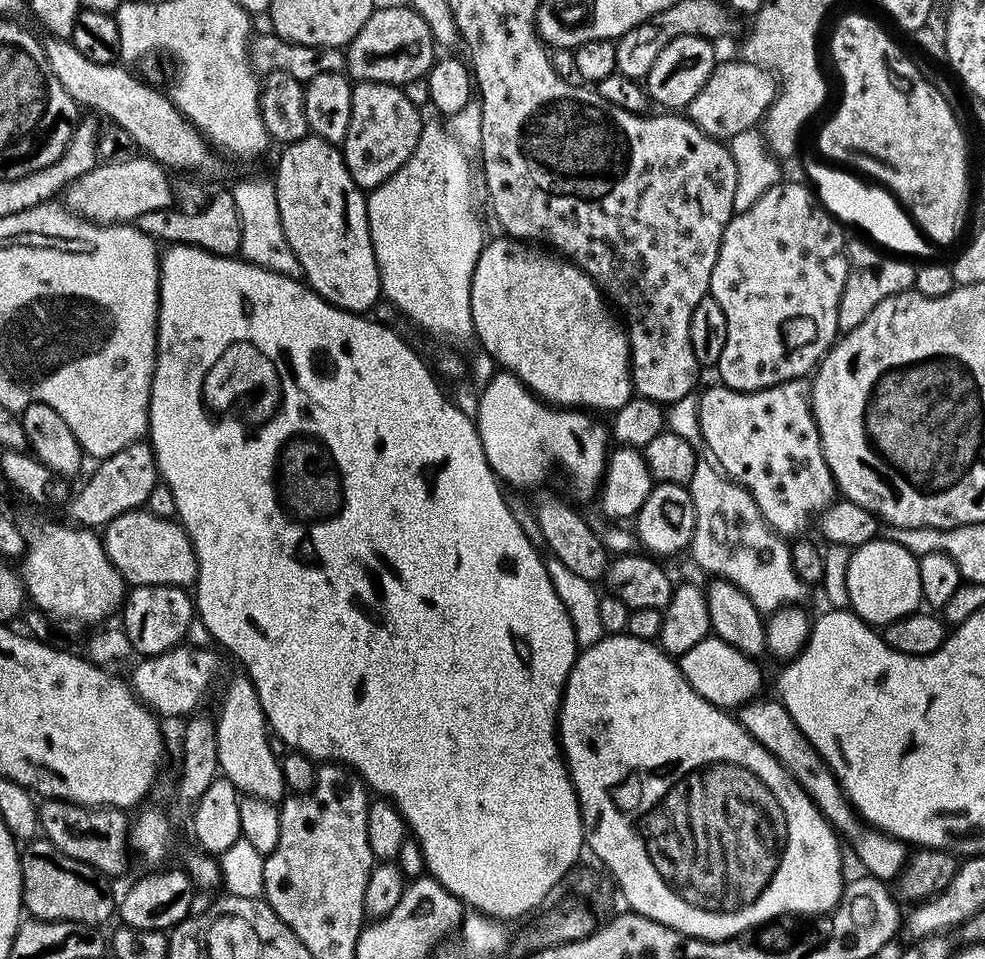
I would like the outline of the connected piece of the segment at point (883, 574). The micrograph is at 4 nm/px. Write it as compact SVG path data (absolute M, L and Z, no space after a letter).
M877 538L855 549L848 557L844 590L851 611L873 626L885 626L921 607L922 582L918 582L918 559L903 544Z

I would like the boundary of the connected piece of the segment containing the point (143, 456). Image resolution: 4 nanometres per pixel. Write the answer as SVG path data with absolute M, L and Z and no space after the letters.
M144 438L130 442L130 446L122 446L122 450L103 457L97 464L100 465L93 470L92 477L81 488L75 489L66 505L67 519L71 523L93 530L103 529L105 524L118 518L118 514L143 509L160 480L156 455L151 443Z

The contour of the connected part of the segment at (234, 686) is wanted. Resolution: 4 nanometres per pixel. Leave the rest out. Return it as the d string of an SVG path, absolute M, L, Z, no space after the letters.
M240 674L229 682L228 689L224 692L224 701L220 704L220 716L215 717L215 722L222 776L233 783L238 793L266 798L266 802L279 805L286 796L281 761L268 741L268 720L264 716L256 687L247 675Z

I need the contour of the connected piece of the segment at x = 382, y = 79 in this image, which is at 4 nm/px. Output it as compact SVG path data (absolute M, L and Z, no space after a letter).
M404 6L404 8L377 7L370 14L370 18L366 18L366 26L362 26L362 30L358 30L358 34L354 34L354 38L346 46L346 72L356 82L403 86L406 82L414 82L414 78L427 77L437 59L438 45L430 34L430 26L410 6Z

